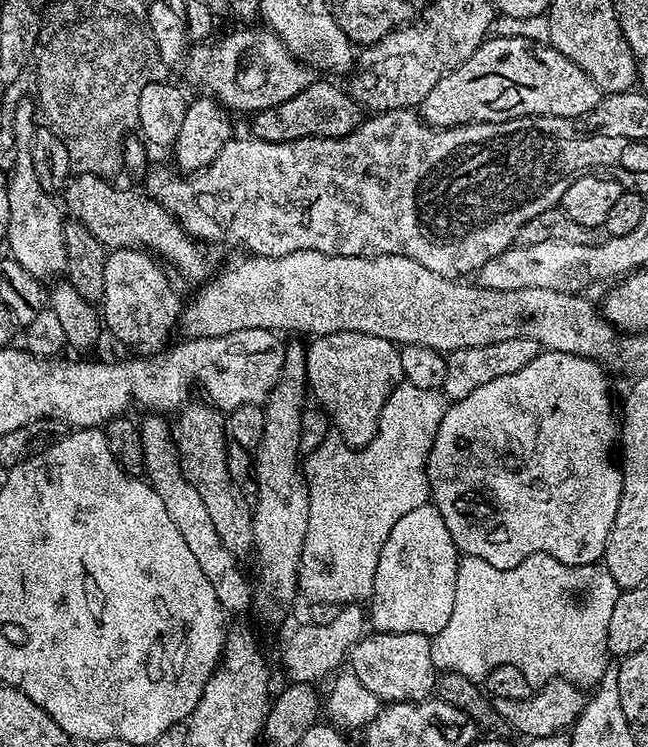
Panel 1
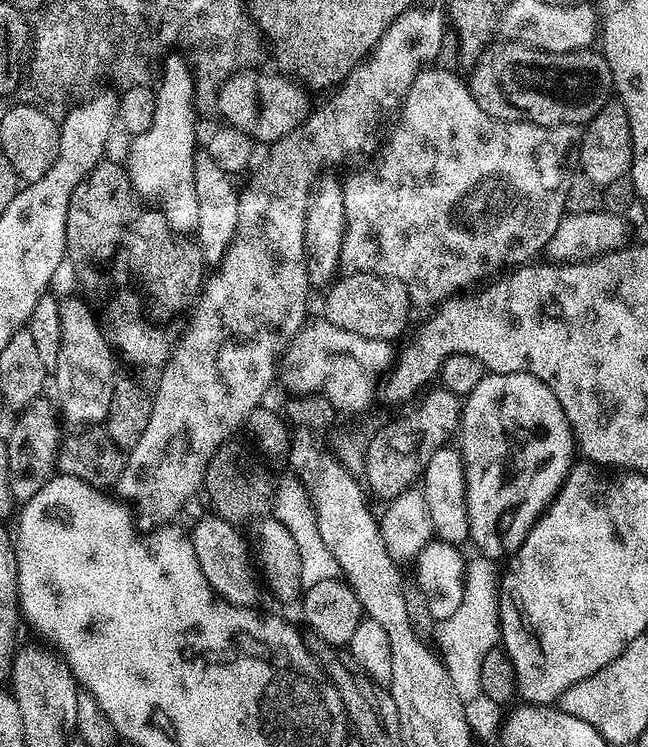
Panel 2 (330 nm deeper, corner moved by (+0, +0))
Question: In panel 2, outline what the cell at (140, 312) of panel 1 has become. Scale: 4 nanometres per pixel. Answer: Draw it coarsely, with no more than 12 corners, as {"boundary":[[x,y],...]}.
{"boundary":[[164,62],[150,130],[135,133],[133,193],[195,233],[194,72]]}

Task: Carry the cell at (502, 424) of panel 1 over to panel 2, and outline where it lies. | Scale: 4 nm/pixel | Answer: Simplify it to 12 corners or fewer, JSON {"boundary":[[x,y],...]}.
{"boundary":[[525,372],[463,397],[471,543],[511,557],[578,452]]}

